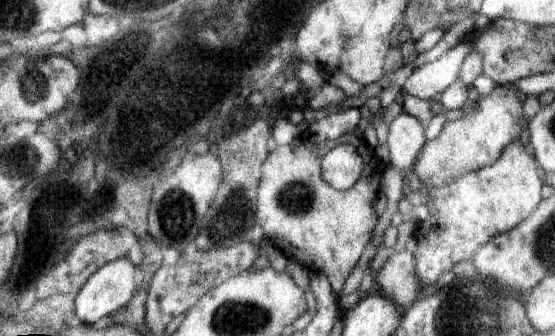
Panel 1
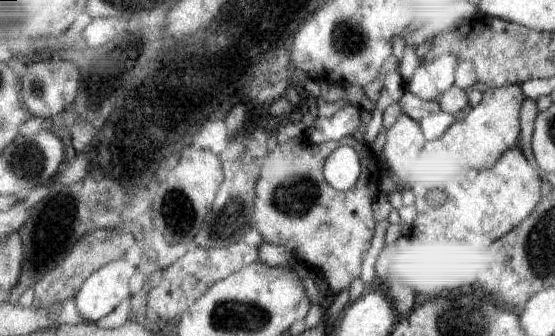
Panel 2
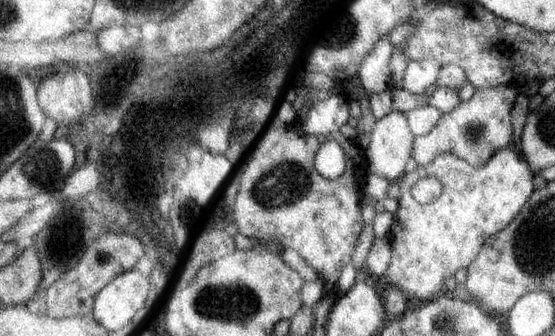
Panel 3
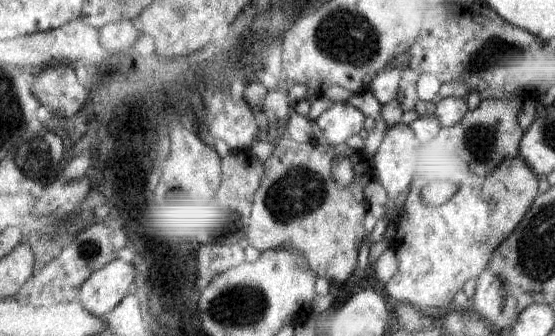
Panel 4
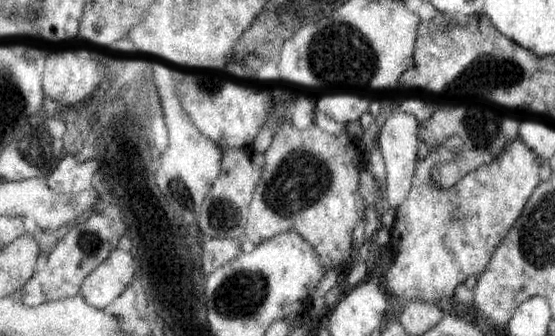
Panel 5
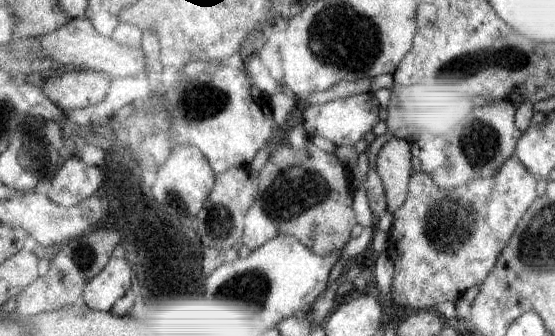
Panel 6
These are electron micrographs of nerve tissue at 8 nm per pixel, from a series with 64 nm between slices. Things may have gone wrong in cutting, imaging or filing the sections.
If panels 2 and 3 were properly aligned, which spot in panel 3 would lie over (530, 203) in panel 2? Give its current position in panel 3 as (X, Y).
(524, 199)

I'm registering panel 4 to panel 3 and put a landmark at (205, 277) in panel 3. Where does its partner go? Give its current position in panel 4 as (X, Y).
(219, 288)

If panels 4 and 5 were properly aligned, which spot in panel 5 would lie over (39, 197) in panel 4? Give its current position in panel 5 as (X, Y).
(41, 184)

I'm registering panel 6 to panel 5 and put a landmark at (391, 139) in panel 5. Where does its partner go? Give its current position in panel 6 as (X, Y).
(388, 157)

